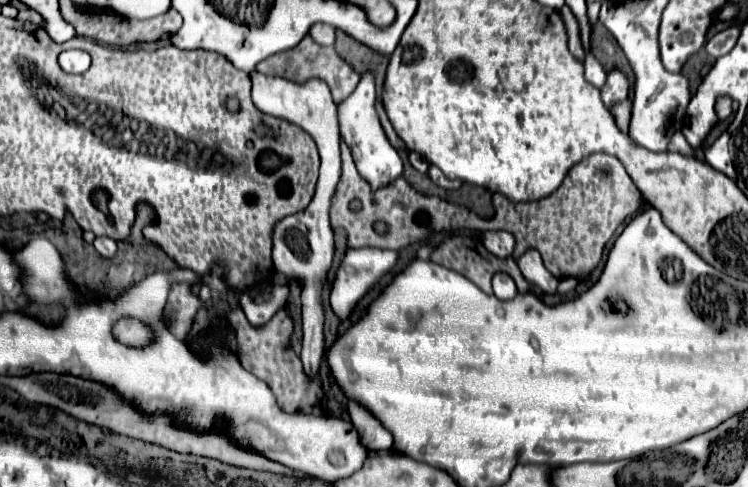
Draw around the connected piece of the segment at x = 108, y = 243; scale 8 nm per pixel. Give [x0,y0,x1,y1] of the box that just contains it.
[93,237,116,259]

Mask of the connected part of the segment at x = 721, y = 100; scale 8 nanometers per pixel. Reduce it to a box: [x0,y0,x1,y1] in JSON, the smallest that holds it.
[716,95,732,121]

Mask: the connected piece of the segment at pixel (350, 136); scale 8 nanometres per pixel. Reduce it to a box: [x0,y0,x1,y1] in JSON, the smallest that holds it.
[338,71,402,189]

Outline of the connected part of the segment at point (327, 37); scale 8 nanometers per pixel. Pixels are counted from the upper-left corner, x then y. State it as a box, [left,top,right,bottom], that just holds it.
[309,23,336,46]

